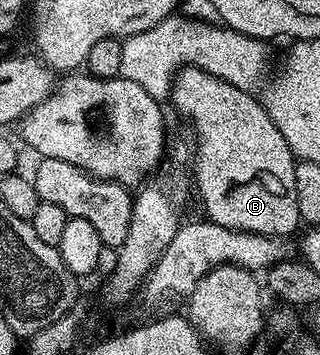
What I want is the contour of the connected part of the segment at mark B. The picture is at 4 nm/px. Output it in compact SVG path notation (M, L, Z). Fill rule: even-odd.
M183 67L172 78L170 104L192 123L192 132L196 135L194 188L195 191L196 188L200 191L200 200L208 211L205 212L207 219L230 230L288 238L291 237L291 232L302 224L296 193L298 161L290 146L286 146L282 130L274 126L263 103L257 97L255 100L252 95L251 91L243 92L238 90L238 86L230 86L230 82L222 82L222 78L214 78L214 74L206 70Z

